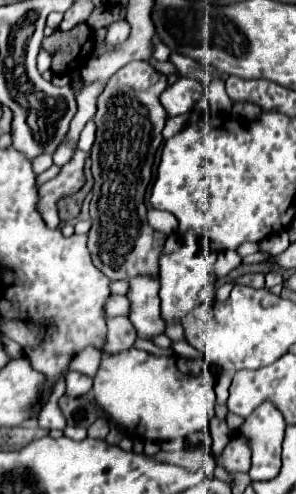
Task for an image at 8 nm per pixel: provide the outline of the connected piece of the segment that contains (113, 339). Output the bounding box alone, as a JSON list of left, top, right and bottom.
[104,316,136,354]

